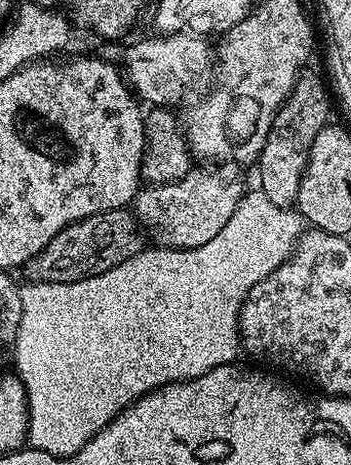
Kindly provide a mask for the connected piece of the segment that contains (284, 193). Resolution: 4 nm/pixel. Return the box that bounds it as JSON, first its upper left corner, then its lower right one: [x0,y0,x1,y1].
[257,73,331,207]

